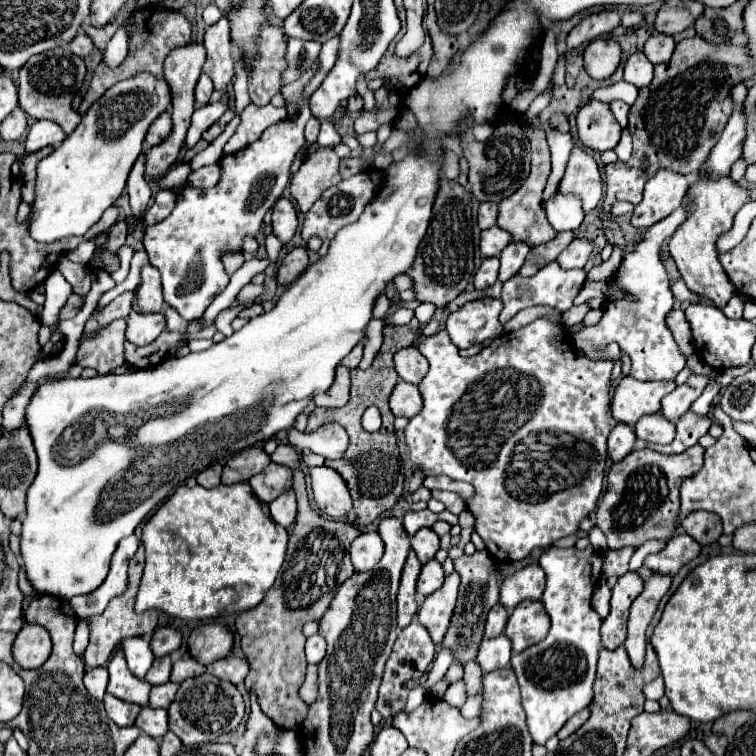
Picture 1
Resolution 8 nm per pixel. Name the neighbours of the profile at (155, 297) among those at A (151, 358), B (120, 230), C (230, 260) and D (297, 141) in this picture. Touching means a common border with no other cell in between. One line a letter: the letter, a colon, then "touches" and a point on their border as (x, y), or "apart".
A: apart
B: apart
C: apart
D: touches (160, 281)

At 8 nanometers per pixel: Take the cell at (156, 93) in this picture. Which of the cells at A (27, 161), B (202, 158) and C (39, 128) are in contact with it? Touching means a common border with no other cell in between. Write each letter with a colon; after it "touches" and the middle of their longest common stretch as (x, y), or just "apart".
A: touches (36, 168)
B: apart
C: touches (61, 143)

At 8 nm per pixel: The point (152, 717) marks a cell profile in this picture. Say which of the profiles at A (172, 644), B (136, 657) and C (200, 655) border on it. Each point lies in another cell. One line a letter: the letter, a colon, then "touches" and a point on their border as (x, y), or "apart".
A: apart
B: apart
C: apart

